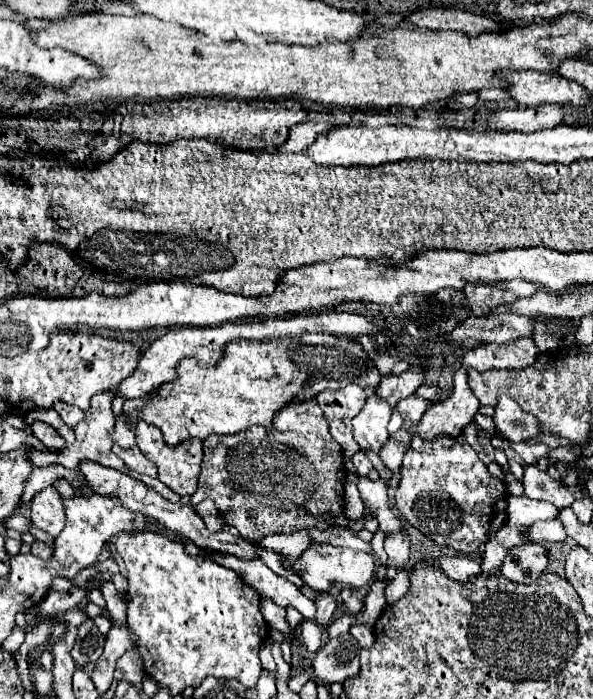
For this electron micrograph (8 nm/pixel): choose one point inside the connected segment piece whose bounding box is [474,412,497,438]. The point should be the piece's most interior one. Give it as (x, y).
(486, 423)

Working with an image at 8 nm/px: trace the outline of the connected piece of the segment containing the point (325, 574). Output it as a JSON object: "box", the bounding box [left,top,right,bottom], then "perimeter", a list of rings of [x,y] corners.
{"box":[278,545,376,591],"perimeter":[[[308,545],[306,551],[302,551],[302,555],[298,559],[294,559],[294,565],[288,565],[284,555],[278,553],[278,557],[280,557],[280,565],[286,571],[296,573],[308,587],[312,587],[316,591],[330,589],[330,583],[366,587],[372,579],[374,567],[376,567],[376,559],[370,553],[354,551],[354,549],[348,549],[348,547],[334,547],[334,545]]]}

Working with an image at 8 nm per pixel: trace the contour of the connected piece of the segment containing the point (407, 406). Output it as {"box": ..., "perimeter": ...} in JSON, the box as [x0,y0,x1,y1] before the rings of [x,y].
{"box":[396,395,430,423],"perimeter":[[[410,395],[396,405],[396,411],[404,417],[404,421],[416,421],[418,423],[428,407],[430,407],[430,401],[420,399],[416,395]]]}

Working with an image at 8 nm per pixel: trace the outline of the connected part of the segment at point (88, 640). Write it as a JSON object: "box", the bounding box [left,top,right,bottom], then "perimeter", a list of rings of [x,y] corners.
{"box":[72,619,104,667],"perimeter":[[[86,619],[78,629],[76,645],[72,649],[76,665],[82,667],[88,661],[96,661],[102,655],[102,649],[104,649],[104,635],[98,631],[92,619]]]}

